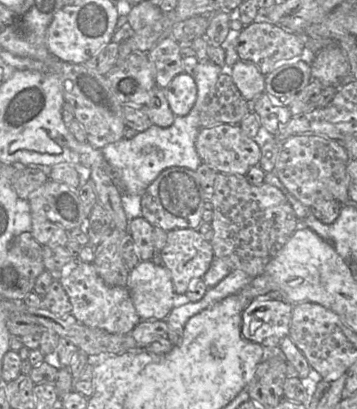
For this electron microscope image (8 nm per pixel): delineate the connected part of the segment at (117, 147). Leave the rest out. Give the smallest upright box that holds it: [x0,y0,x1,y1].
[101,62,223,205]

